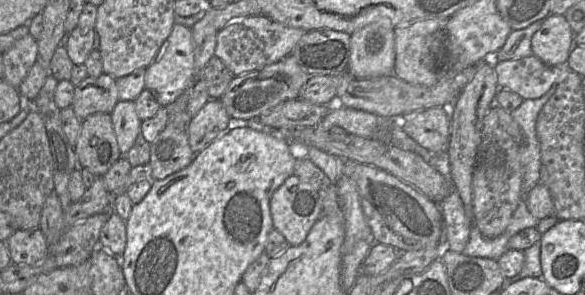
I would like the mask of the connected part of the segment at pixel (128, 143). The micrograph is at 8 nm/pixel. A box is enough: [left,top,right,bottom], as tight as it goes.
[111,101,142,156]

